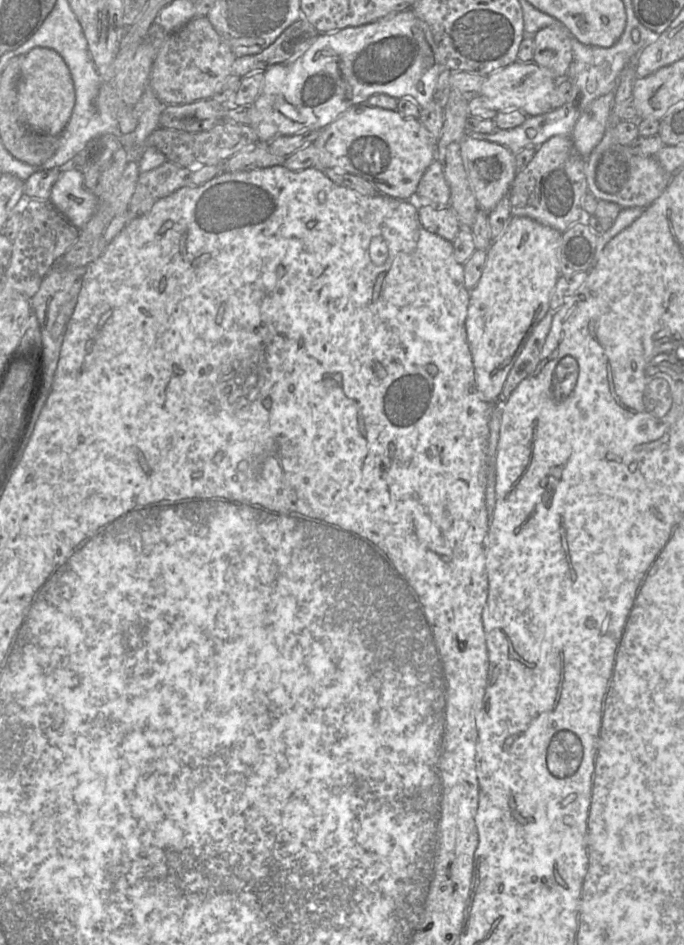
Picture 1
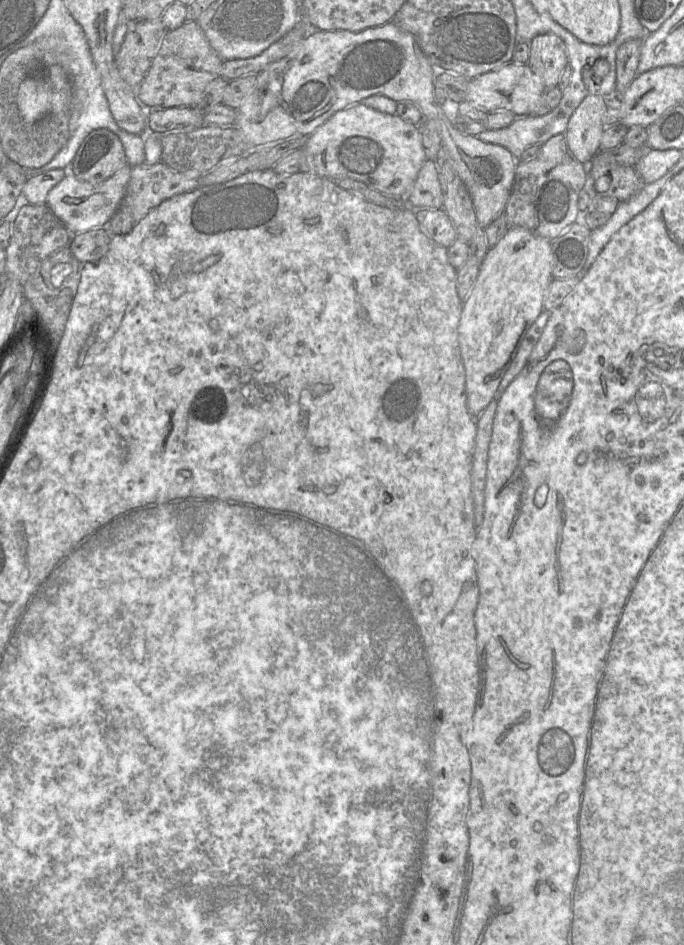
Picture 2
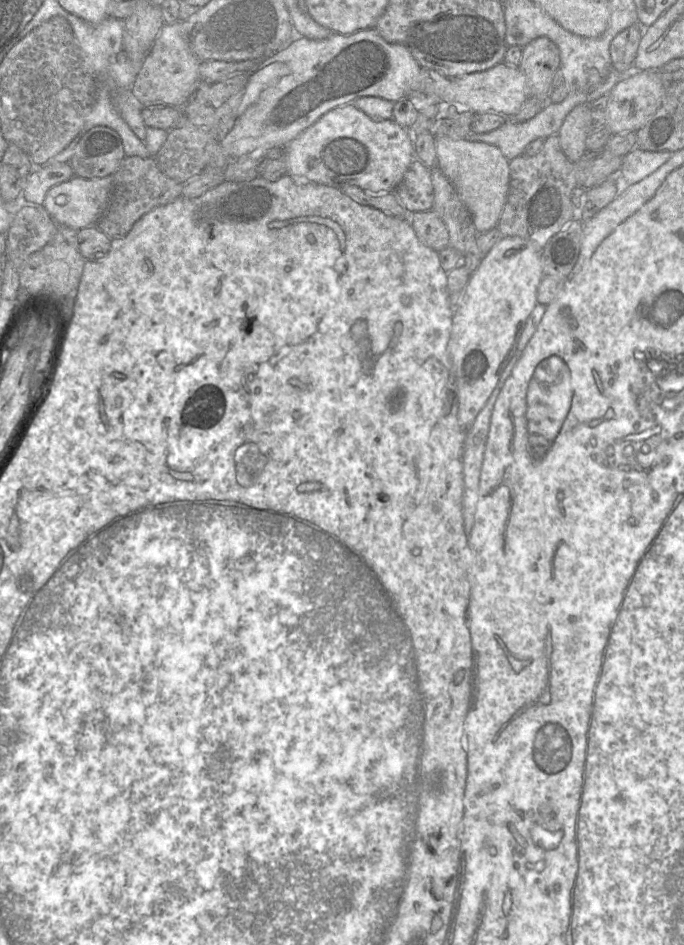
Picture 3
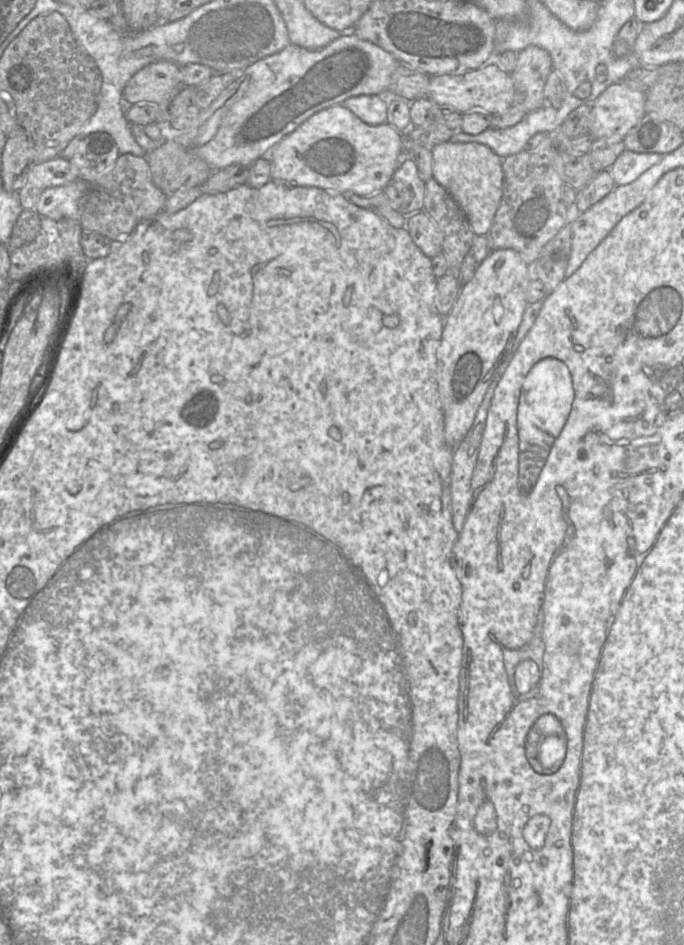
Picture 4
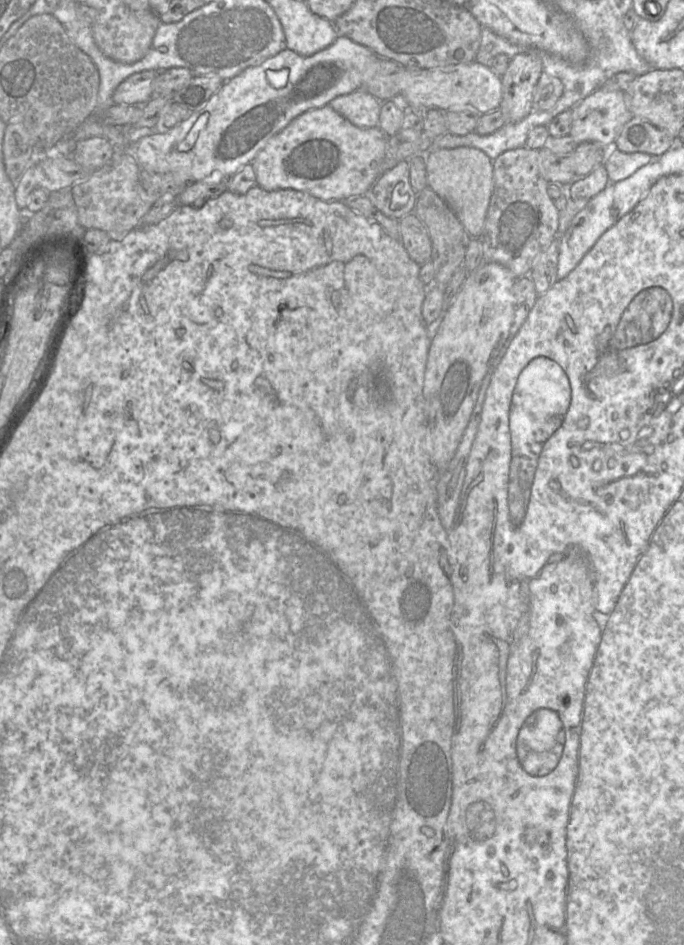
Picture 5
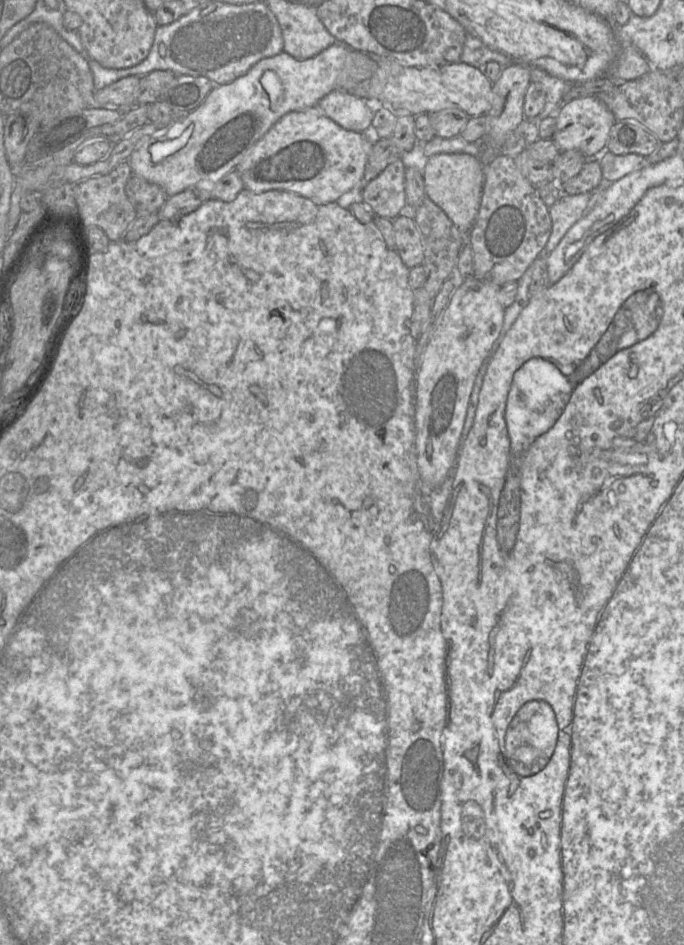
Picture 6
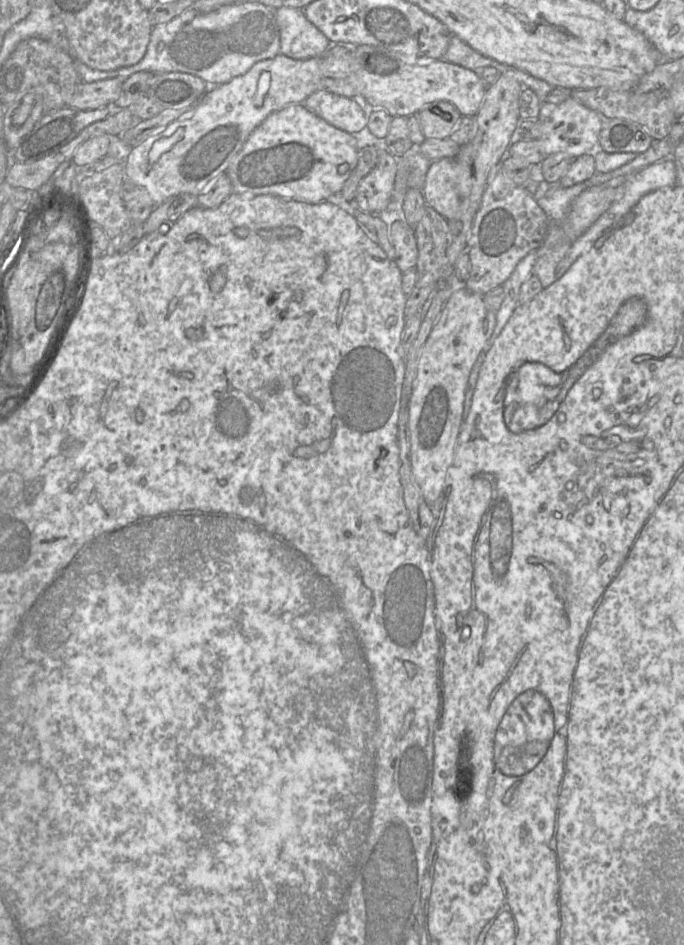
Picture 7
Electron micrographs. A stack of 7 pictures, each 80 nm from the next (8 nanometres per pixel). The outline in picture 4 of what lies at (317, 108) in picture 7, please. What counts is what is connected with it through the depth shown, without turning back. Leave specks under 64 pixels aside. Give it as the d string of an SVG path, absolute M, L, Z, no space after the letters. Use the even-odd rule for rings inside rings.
M385 94L358 95L341 103L360 120L369 125L381 125L387 122L388 101Z

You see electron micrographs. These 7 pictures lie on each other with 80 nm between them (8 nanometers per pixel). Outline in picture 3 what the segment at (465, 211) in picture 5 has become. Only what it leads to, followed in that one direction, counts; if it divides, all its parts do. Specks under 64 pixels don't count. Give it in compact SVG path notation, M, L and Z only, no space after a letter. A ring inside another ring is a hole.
M437 137L437 166L449 179L461 201L471 213L474 226L482 233L498 224L509 190L509 161L494 145L470 141Z

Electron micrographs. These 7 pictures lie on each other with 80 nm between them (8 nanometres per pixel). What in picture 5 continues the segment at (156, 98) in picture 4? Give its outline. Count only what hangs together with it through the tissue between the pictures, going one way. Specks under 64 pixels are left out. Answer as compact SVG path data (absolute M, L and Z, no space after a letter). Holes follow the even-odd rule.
M146 70L127 77L115 89L114 103L143 107L152 98L152 82L157 74L157 71Z

